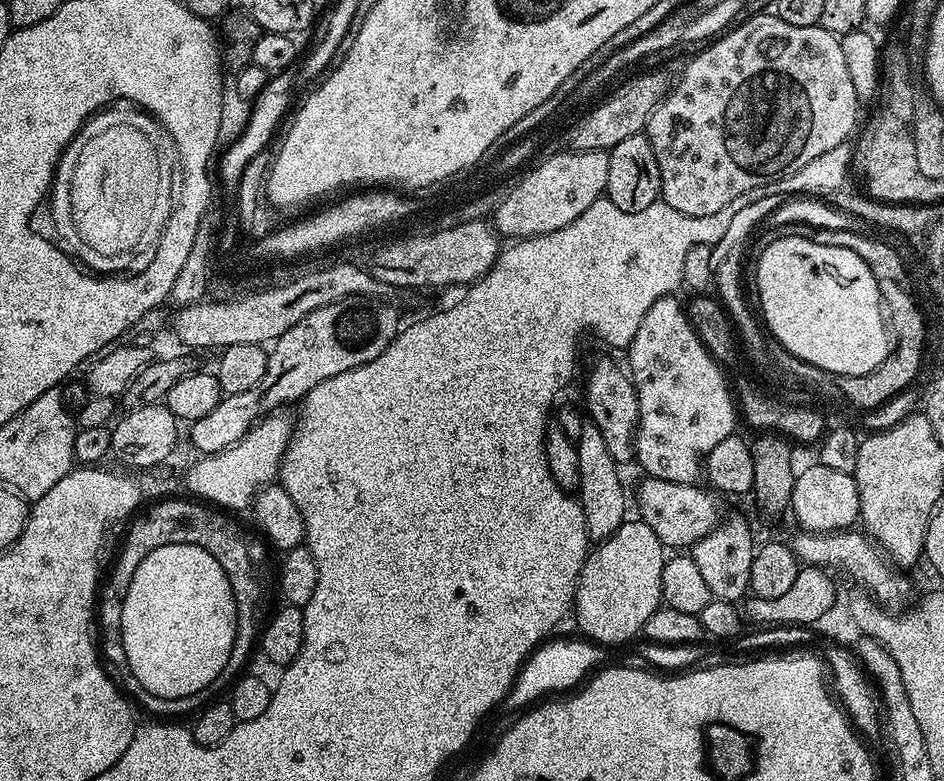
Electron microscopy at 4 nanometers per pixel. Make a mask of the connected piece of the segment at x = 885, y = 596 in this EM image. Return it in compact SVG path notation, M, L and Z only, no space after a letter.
M804 530L799 534L801 536L790 540L790 547L801 565L825 570L837 568L840 572L849 572L858 583L864 584L865 593L870 594L877 604L889 610L899 609L913 599L912 584L904 577L907 575L901 574L891 563L886 562L880 549L863 531L845 530L821 534Z

